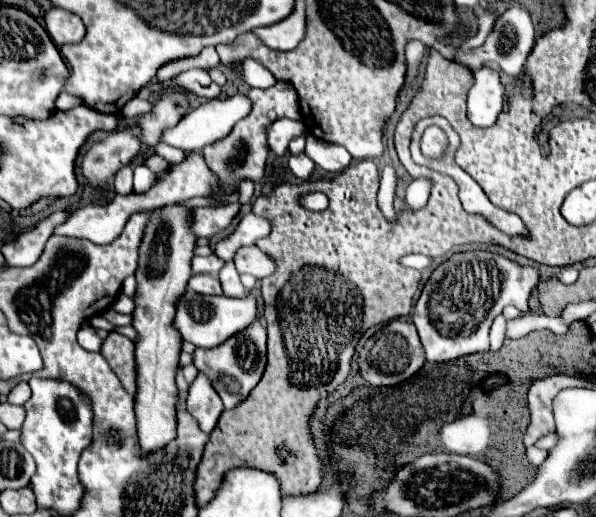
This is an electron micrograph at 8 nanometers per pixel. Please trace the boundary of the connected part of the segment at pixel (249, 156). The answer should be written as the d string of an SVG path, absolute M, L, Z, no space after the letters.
M278 81L276 85L268 89L250 89L248 97L252 99L252 113L236 123L232 133L226 139L220 139L208 147L202 149L202 155L208 163L208 167L220 177L224 185L238 185L240 179L254 179L260 181L266 171L268 161L268 127L274 121L281 118L301 119L302 114L299 107L298 95L290 83Z

